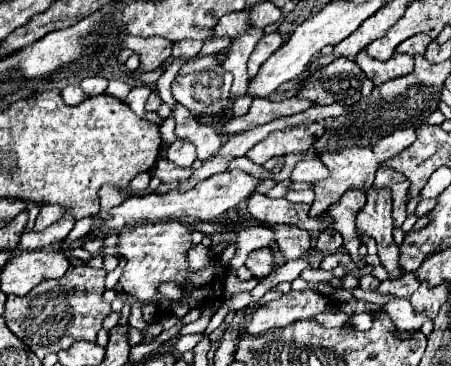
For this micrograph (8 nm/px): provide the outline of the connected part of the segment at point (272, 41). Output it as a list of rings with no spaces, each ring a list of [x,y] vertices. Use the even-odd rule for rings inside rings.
[[[280,33],[264,35],[264,37],[258,41],[258,45],[254,47],[254,51],[252,51],[250,59],[248,59],[248,75],[250,75],[250,77],[256,77],[260,65],[262,65],[282,43],[284,43],[284,39],[282,39]]]

